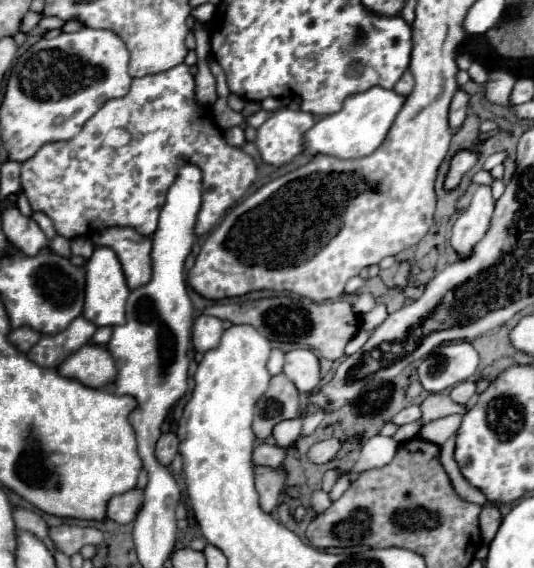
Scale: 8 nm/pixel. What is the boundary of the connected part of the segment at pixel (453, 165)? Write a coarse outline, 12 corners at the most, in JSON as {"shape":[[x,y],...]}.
{"shape":[[475,148],[459,150],[445,176],[443,188],[453,190],[479,162]]}

